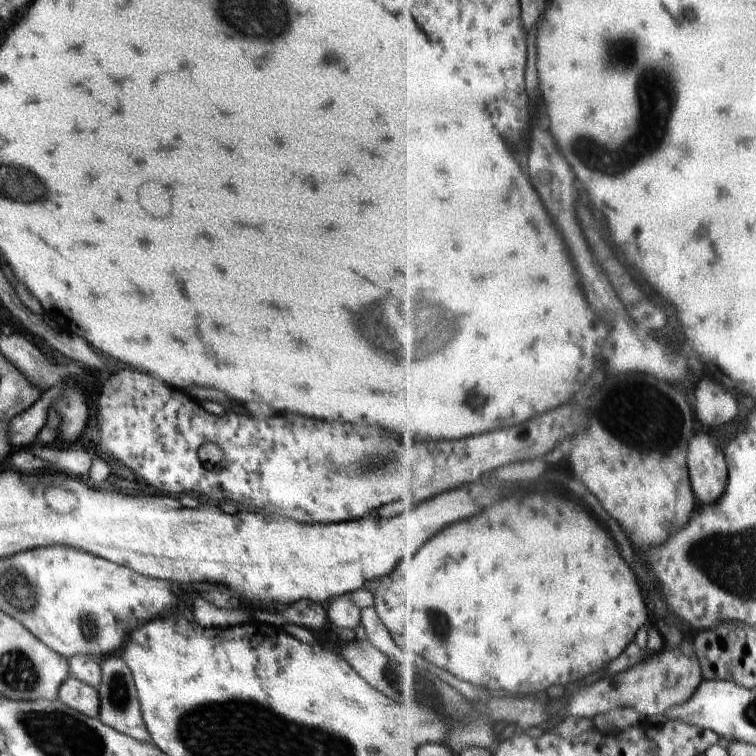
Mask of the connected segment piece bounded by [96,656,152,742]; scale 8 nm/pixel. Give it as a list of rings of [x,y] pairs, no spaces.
[[[106,656],[100,659],[101,681],[96,690],[99,696],[99,719],[106,726],[128,735],[138,742],[151,742],[150,732],[144,726],[140,702],[132,672],[122,658]]]

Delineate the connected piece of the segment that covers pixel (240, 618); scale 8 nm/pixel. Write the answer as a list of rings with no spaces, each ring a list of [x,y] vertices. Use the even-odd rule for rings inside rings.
[[[194,594],[192,602],[194,602],[194,618],[196,618],[196,622],[200,622],[200,626],[206,626],[206,628],[208,626],[210,628],[238,626],[238,624],[244,624],[246,620],[250,620],[244,612],[216,608],[210,602],[204,602],[204,598],[198,596],[198,594]]]

